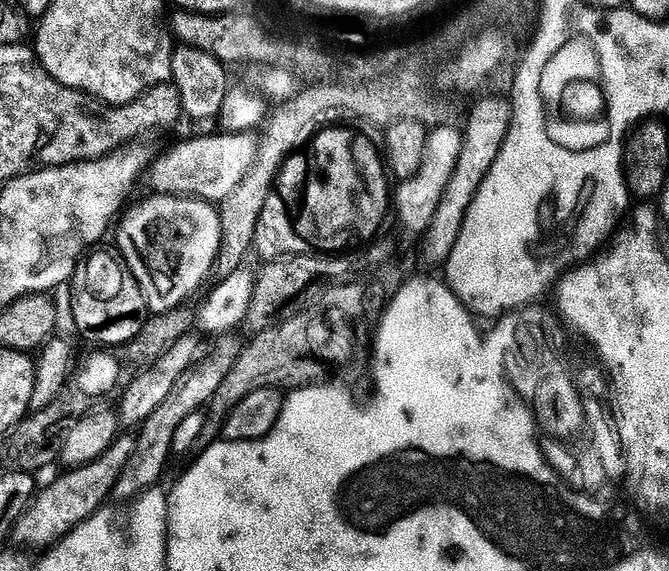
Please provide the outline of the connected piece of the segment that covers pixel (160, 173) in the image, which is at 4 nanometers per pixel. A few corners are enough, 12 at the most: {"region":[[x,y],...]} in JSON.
{"region":[[251,131],[188,140],[150,170],[160,194],[230,199],[254,168]]}

